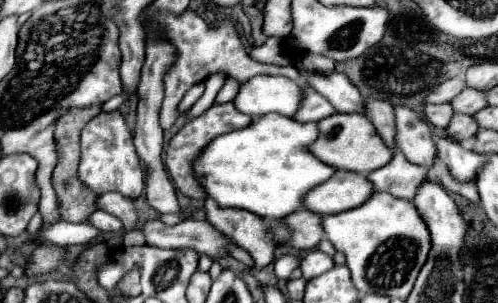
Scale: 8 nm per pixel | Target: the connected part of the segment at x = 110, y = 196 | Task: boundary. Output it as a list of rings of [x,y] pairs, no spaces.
[[[107,192],[97,198],[97,208],[105,210],[113,216],[117,216],[127,230],[131,230],[137,224],[137,214],[133,208],[133,200],[121,196],[119,192]]]

